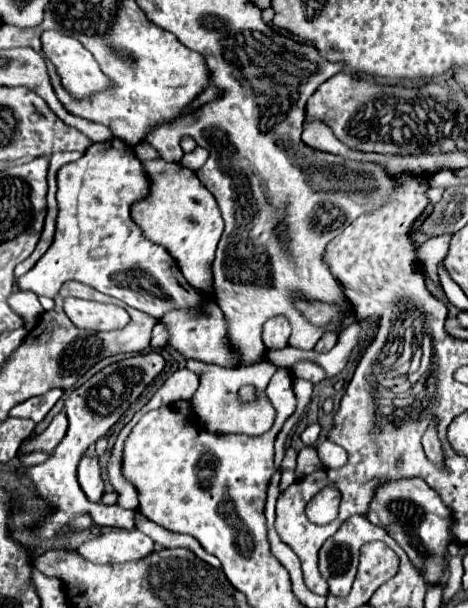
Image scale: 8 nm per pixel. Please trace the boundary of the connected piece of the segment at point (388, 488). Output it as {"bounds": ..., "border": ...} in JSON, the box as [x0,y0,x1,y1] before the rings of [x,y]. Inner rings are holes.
{"bounds":[366,478,452,584],"border":[[[406,478],[406,480],[392,480],[381,484],[370,502],[370,512],[366,518],[384,528],[410,556],[410,560],[426,572],[428,584],[440,582],[446,570],[446,546],[452,542],[450,538],[450,510],[442,504],[440,494],[432,490],[422,478]]]}

